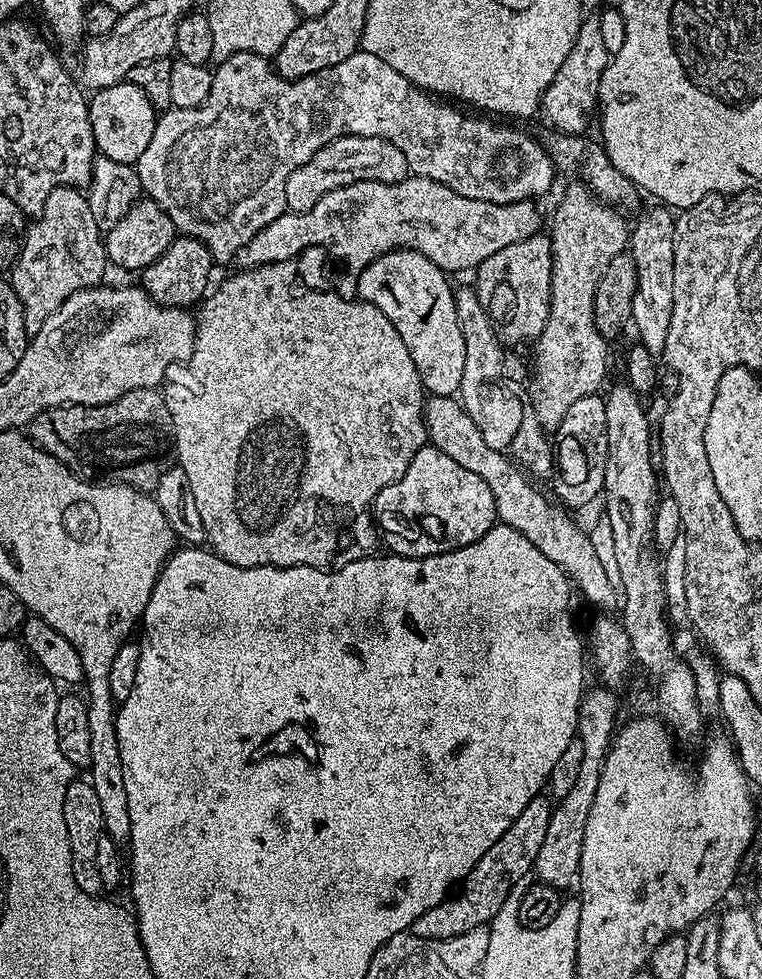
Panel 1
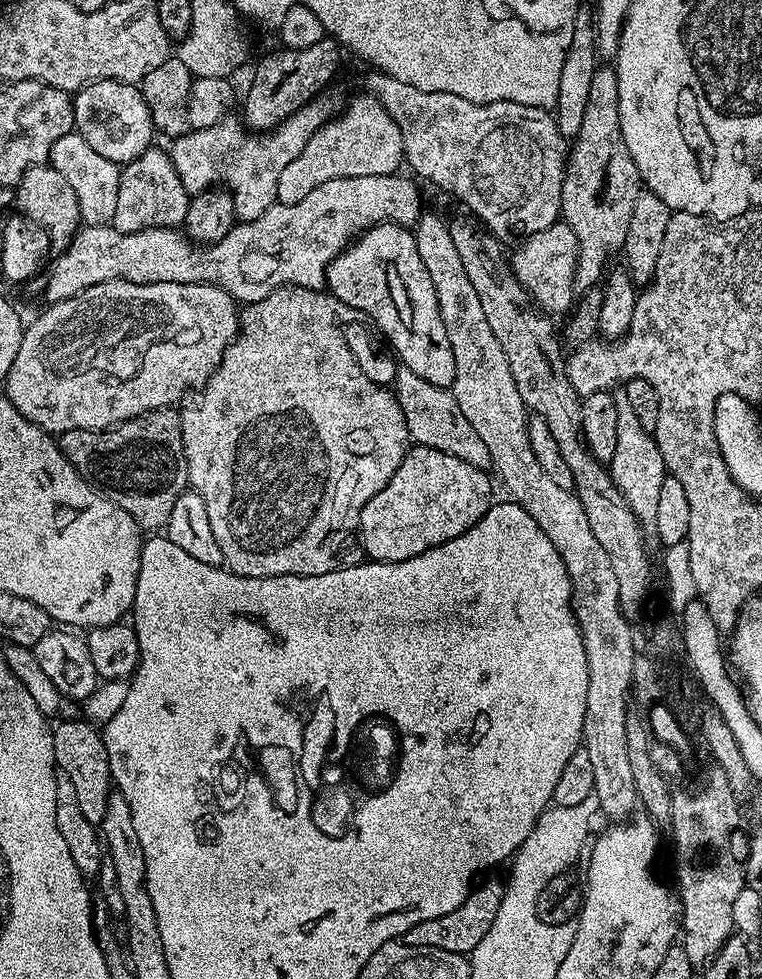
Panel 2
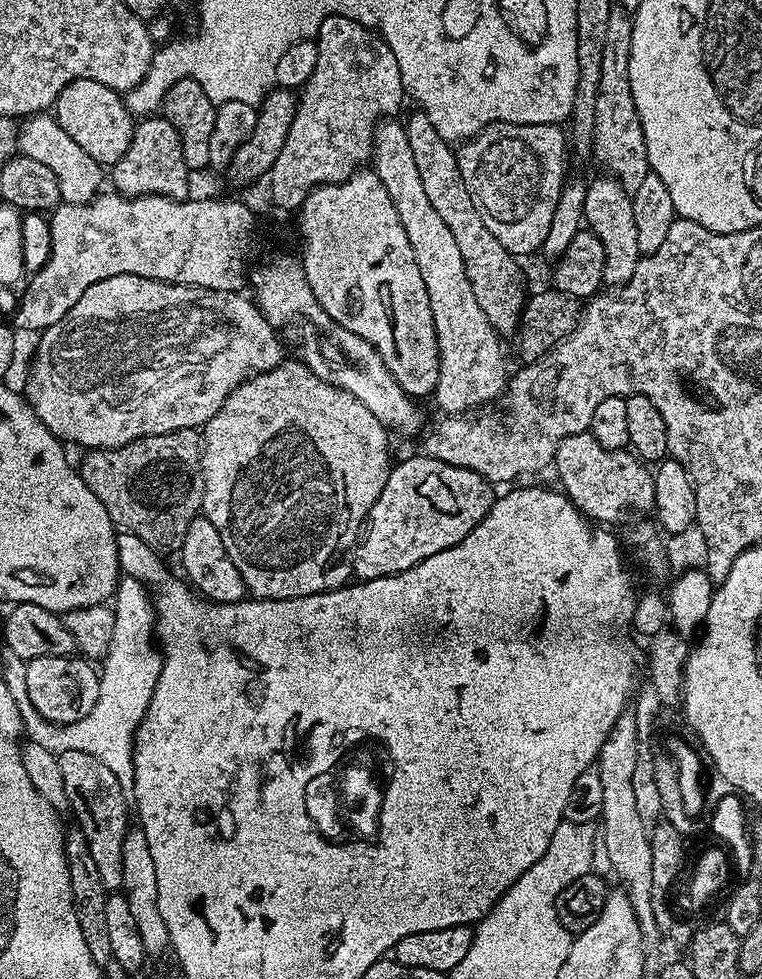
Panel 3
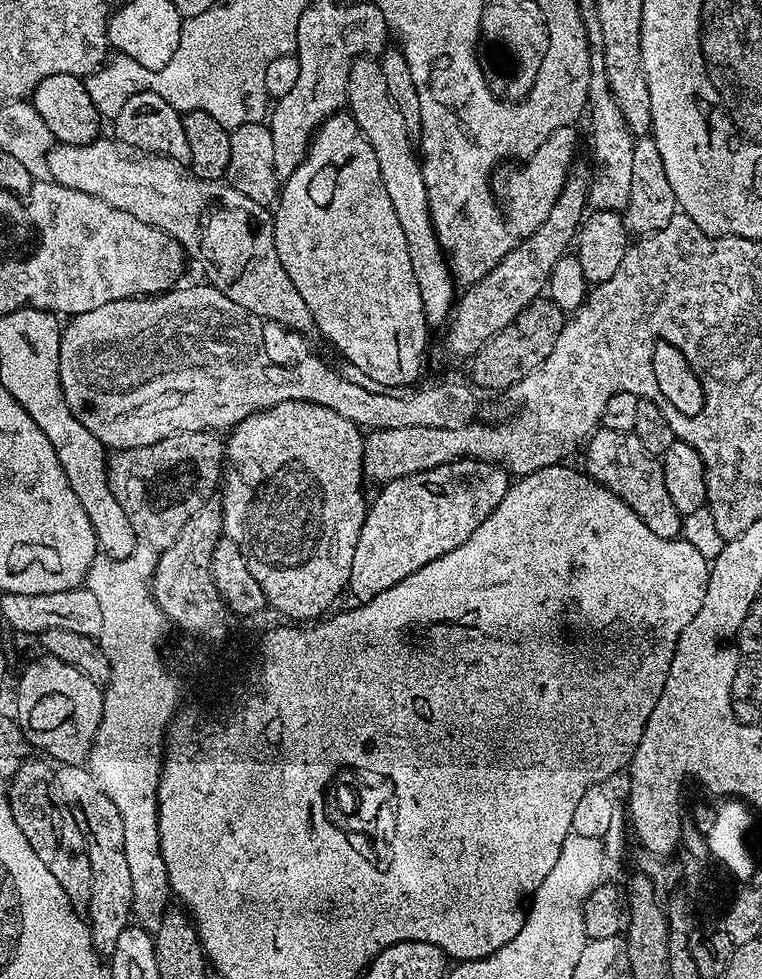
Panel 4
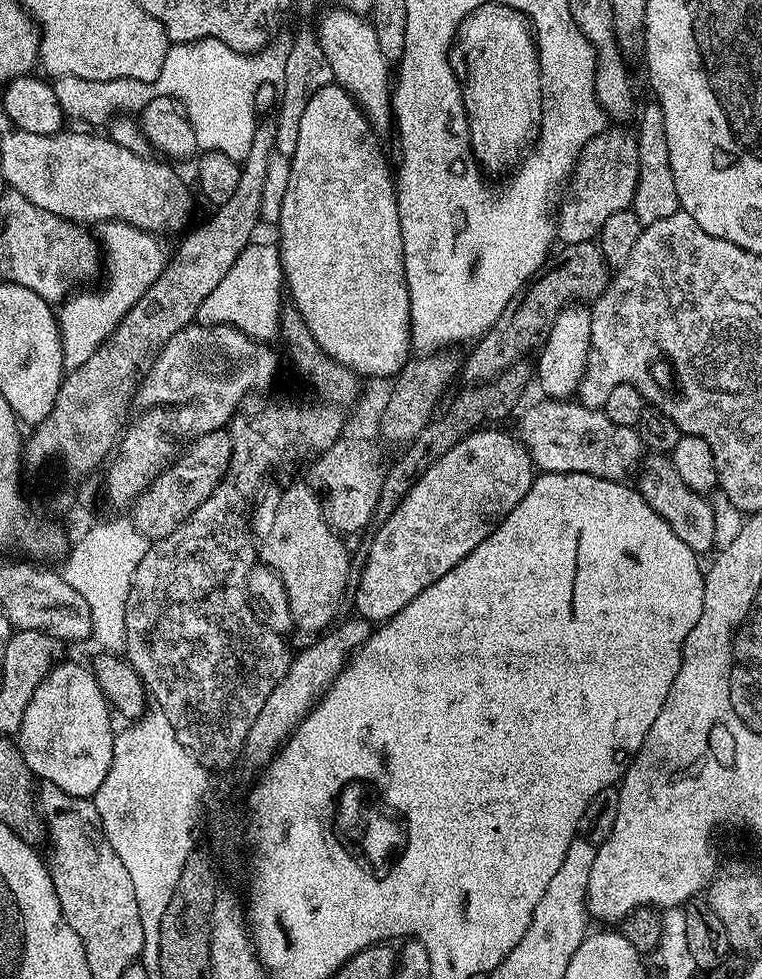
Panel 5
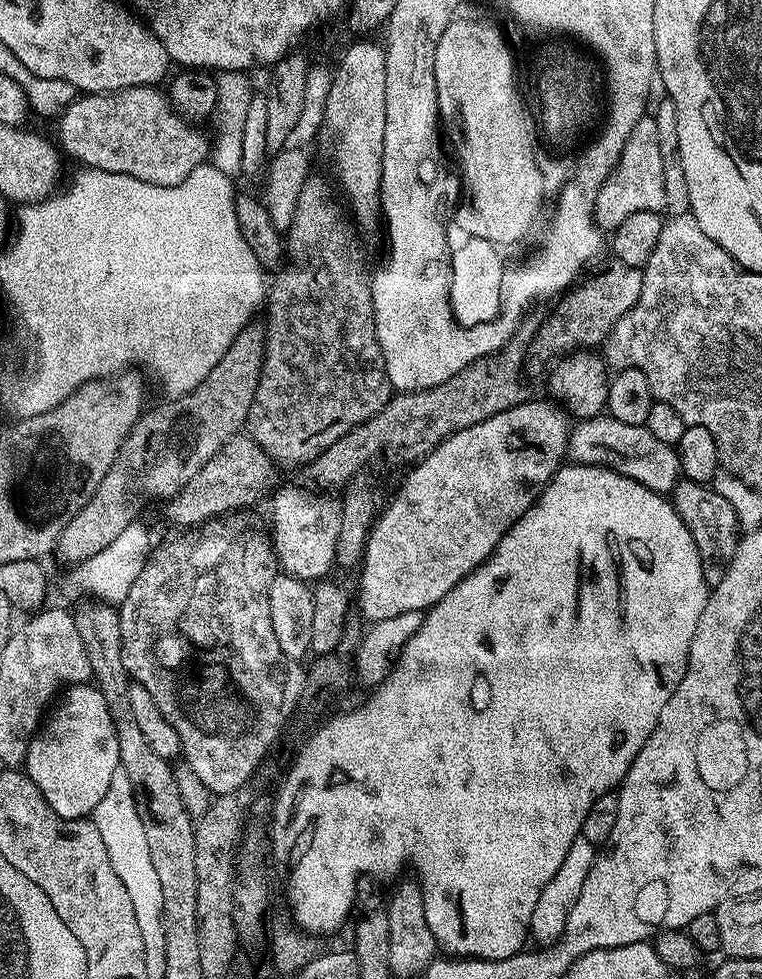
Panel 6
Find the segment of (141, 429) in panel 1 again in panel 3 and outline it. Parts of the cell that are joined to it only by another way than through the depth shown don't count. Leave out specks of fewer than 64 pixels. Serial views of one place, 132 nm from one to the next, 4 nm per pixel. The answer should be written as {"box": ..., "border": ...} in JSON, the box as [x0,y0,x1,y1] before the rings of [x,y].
{"box":[78,428,204,550],"border":[[[183,428],[157,436],[143,436],[117,448],[89,448],[83,453],[80,464],[78,460],[78,471],[86,486],[90,486],[94,498],[106,506],[117,529],[142,538],[142,542],[157,549],[176,550],[184,540],[186,526],[201,511],[200,503],[204,493],[204,482],[200,479],[201,451],[201,433],[194,428]]]}

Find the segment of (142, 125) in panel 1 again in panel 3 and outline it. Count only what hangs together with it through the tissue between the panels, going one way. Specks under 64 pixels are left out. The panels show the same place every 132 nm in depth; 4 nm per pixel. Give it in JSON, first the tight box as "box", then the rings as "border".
{"box":[54,78,134,166],"border":[[[90,78],[70,82],[58,94],[54,115],[62,130],[66,130],[66,134],[70,134],[70,138],[74,138],[74,142],[78,142],[78,146],[82,146],[82,150],[101,166],[119,162],[132,141],[134,117],[124,105],[124,96],[102,82]]]}

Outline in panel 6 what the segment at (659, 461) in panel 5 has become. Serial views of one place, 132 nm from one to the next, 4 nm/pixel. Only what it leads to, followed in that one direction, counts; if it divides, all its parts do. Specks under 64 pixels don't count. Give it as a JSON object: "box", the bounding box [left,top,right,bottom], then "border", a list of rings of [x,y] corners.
{"box":[670,478,742,589],"border":[[[684,478],[670,493],[672,505],[678,510],[682,522],[690,530],[694,542],[702,558],[702,570],[709,589],[718,587],[726,574],[728,564],[734,558],[737,546],[740,545],[742,529],[734,512],[734,506],[722,498],[707,484],[696,484],[693,480]]]}

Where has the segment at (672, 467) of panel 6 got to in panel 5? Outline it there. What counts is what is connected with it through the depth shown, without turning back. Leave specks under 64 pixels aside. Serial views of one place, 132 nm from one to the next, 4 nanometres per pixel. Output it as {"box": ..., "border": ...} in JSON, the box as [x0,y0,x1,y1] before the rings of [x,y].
{"box":[514,398,646,482],"border":[[[541,398],[521,414],[514,432],[531,454],[533,465],[544,474],[573,472],[624,482],[632,471],[635,473],[641,467],[646,456],[640,433],[635,428],[614,426],[603,410],[587,408],[571,399]]]}

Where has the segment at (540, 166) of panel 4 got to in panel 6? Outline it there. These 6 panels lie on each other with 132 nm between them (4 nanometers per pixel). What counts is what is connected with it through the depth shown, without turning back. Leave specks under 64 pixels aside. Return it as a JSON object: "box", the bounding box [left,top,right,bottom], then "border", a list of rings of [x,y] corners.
{"box":[592,114,665,230],"border":[[[645,114],[627,135],[619,160],[612,173],[604,177],[592,201],[592,217],[602,230],[617,228],[635,212],[664,212],[665,191],[662,190],[664,159],[658,146],[657,122],[653,115]]]}

